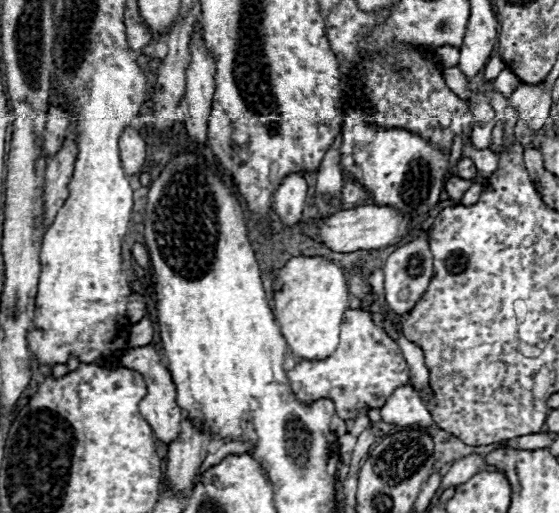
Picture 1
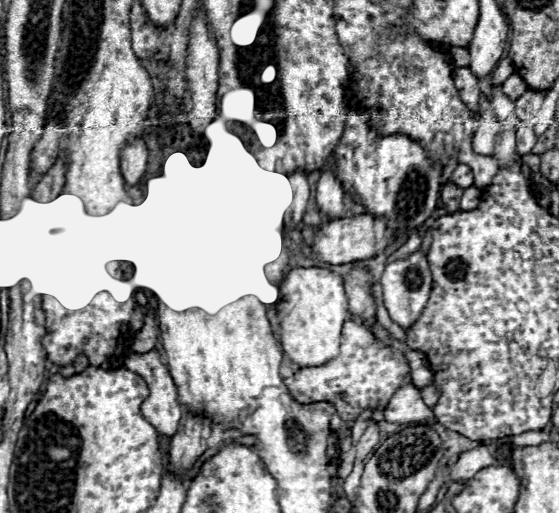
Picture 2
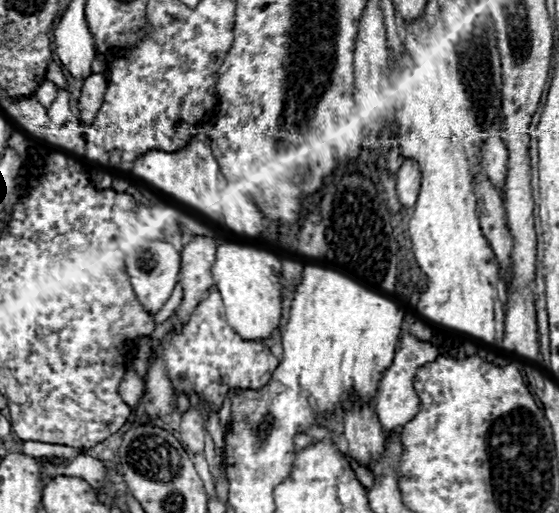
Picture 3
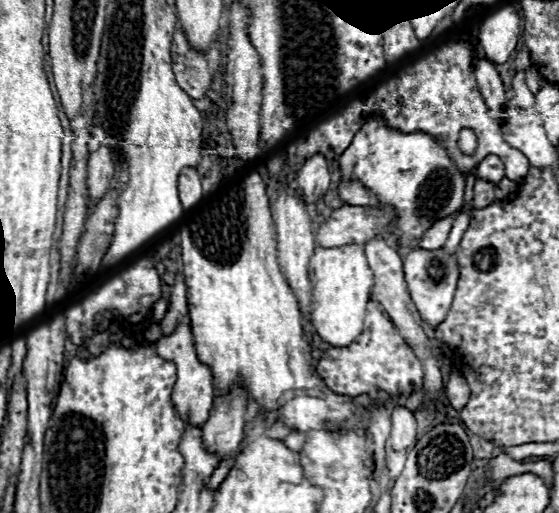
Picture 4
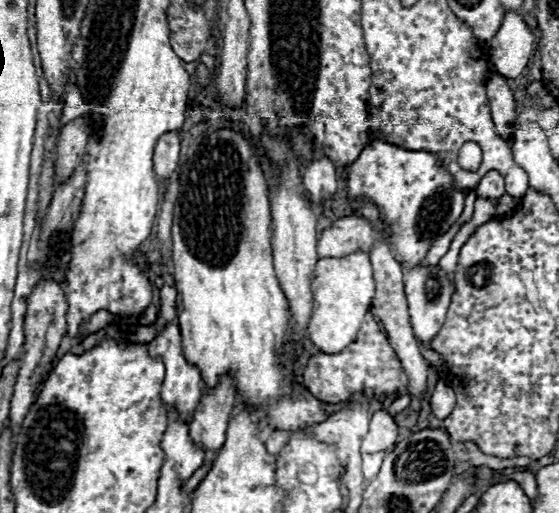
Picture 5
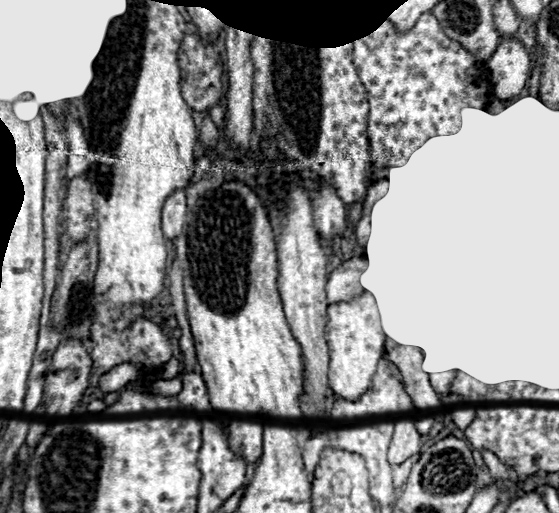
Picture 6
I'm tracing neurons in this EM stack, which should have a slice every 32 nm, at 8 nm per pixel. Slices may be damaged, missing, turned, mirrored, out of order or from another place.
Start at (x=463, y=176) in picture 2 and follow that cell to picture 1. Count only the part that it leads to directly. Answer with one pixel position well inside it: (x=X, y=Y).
(x=466, y=169)

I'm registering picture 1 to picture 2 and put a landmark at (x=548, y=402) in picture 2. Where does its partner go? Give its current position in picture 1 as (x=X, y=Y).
(x=542, y=406)

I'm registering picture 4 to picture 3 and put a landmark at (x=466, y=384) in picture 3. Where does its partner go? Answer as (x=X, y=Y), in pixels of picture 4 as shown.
(x=122, y=382)

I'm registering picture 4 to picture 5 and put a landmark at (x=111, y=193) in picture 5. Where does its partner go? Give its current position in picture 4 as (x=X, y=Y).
(x=140, y=229)

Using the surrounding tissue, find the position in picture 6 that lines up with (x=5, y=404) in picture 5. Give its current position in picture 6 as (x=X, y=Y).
(x=21, y=429)

